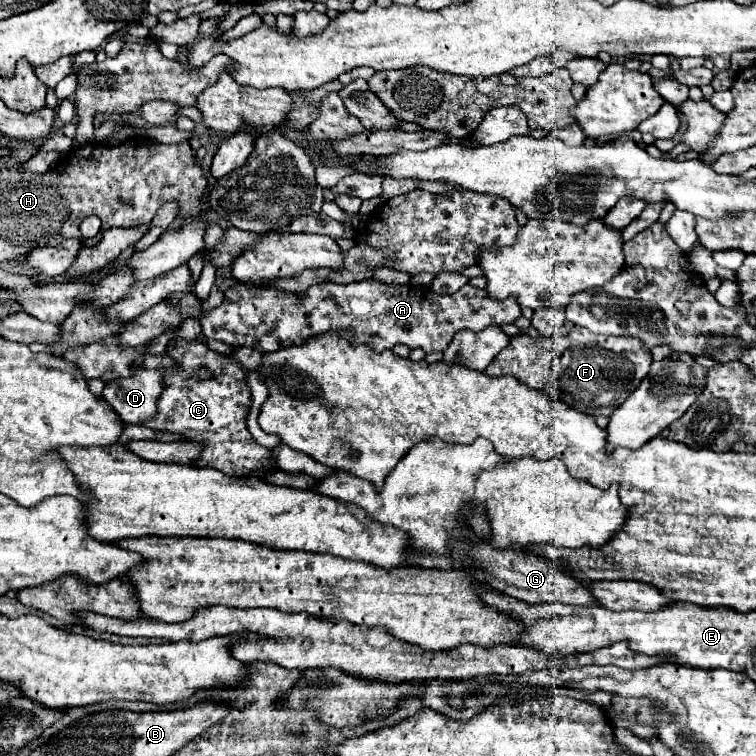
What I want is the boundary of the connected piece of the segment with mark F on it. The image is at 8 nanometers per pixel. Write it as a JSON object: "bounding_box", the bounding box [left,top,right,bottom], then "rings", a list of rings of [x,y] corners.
{"bounding_box":[487,328,651,416],"rings":[[[573,328],[571,332],[555,332],[551,338],[531,338],[525,334],[513,336],[509,346],[501,350],[501,354],[487,366],[489,376],[515,376],[523,384],[535,390],[543,390],[547,394],[557,396],[563,400],[567,406],[575,406],[577,410],[591,414],[591,416],[611,416],[615,406],[619,406],[639,384],[641,380],[649,374],[651,366],[651,350],[639,340],[631,336],[599,336],[583,328]]]}

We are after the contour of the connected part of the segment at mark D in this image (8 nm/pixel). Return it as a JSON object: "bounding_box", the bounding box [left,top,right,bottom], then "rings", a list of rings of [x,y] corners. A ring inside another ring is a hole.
{"bounding_box":[103,370,163,424],"rings":[[[139,370],[129,378],[111,380],[103,388],[105,400],[127,424],[139,424],[155,416],[159,394],[163,394],[161,370]]]}

